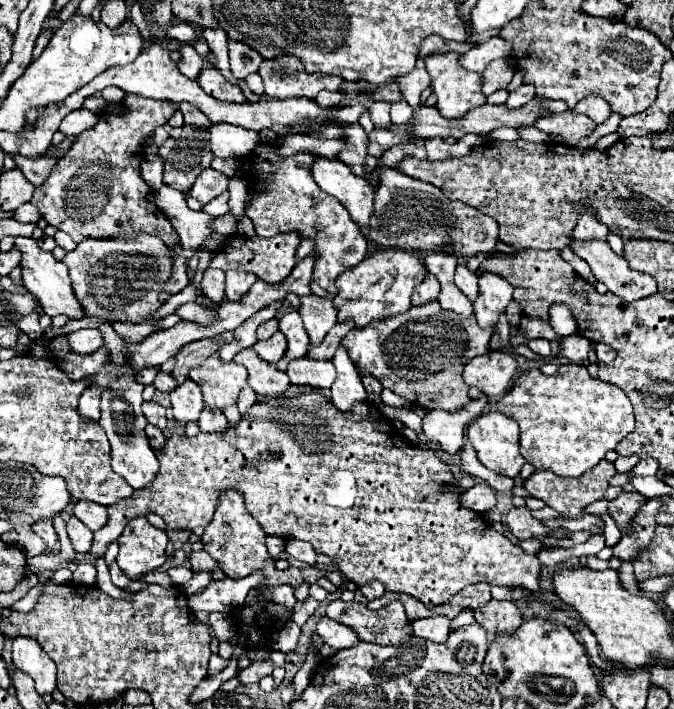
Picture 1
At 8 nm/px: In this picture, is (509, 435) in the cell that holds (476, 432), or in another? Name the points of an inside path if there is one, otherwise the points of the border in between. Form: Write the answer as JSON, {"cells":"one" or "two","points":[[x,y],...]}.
{"cells":"one","points":[[477,437],[495,438]]}

